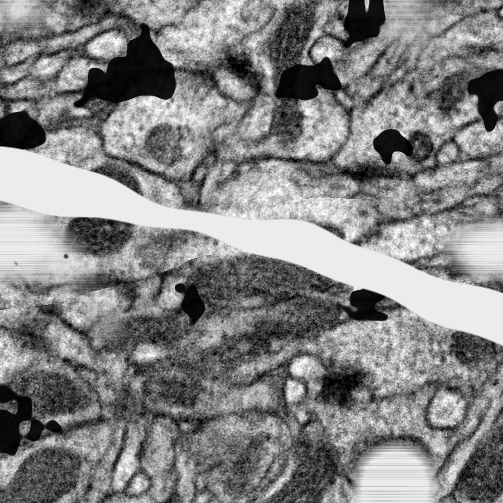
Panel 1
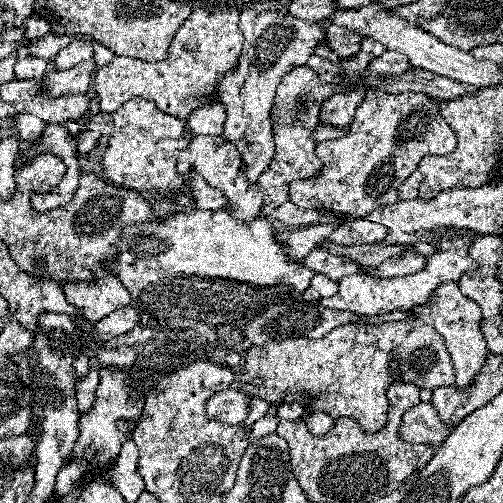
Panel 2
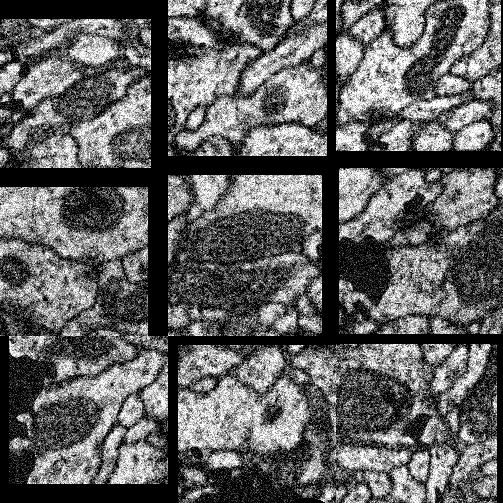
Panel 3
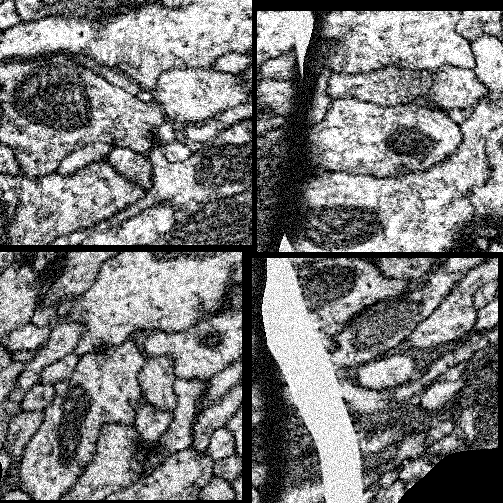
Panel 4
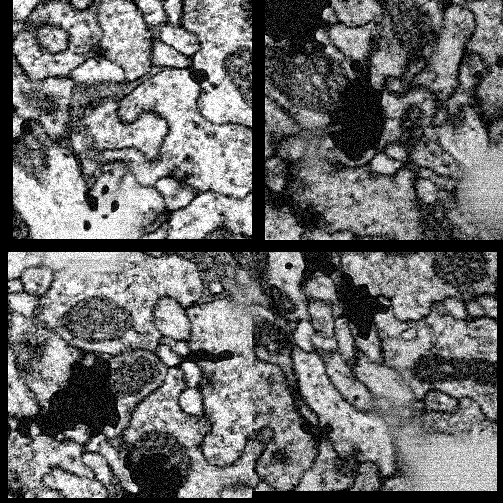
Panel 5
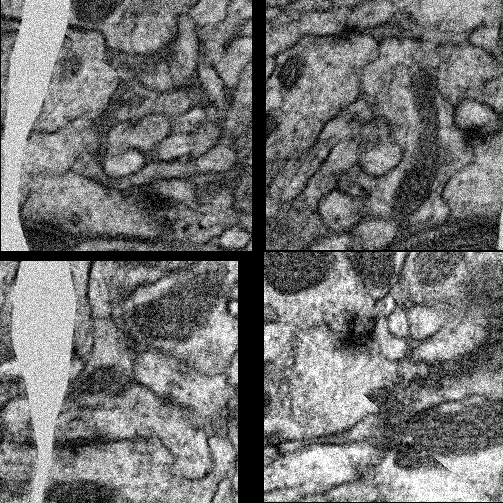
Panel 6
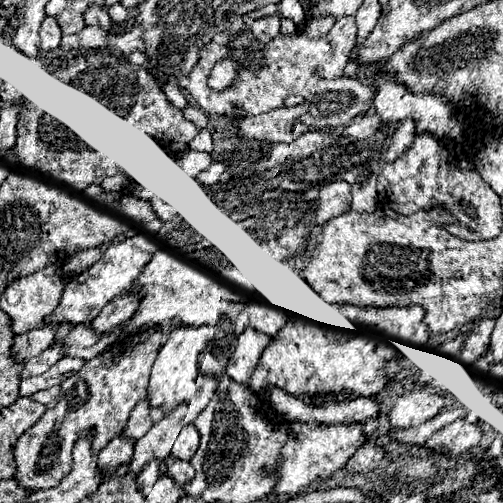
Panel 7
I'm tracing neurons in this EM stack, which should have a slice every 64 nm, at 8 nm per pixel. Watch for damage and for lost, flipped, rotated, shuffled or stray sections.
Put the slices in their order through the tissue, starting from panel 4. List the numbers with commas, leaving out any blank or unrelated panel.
4, 3, 7, 1, 6, 2, 5

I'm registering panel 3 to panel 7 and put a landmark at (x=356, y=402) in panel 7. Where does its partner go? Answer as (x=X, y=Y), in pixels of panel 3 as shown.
(x=137, y=70)

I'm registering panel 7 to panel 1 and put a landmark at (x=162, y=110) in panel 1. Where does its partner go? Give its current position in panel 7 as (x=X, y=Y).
(x=351, y=358)

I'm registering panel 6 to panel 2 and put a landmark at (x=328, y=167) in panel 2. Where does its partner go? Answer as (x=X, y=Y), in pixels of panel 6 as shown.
(x=342, y=79)

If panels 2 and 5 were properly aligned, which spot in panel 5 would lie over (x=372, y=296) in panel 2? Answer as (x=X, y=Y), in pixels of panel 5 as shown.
(x=318, y=385)

